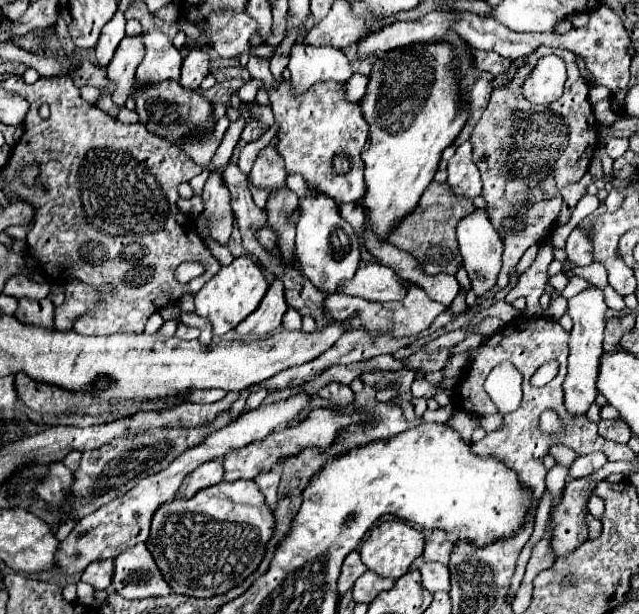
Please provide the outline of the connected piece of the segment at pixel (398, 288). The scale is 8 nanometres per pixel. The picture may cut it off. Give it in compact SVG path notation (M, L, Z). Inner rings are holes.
M372 262L360 264L354 278L350 278L350 282L342 282L338 292L372 302L384 302L404 298L404 294L408 294L408 286L410 282L404 280L394 268L382 262Z

